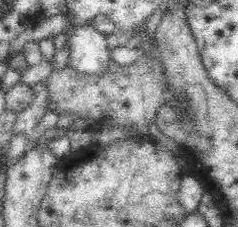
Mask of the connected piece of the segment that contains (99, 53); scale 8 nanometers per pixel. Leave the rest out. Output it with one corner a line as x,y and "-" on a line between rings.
91,21
84,22
82,25
66,31
69,51
71,51
70,66
79,73
85,75
98,75
106,73
111,64
110,51
106,44
106,35
95,29

